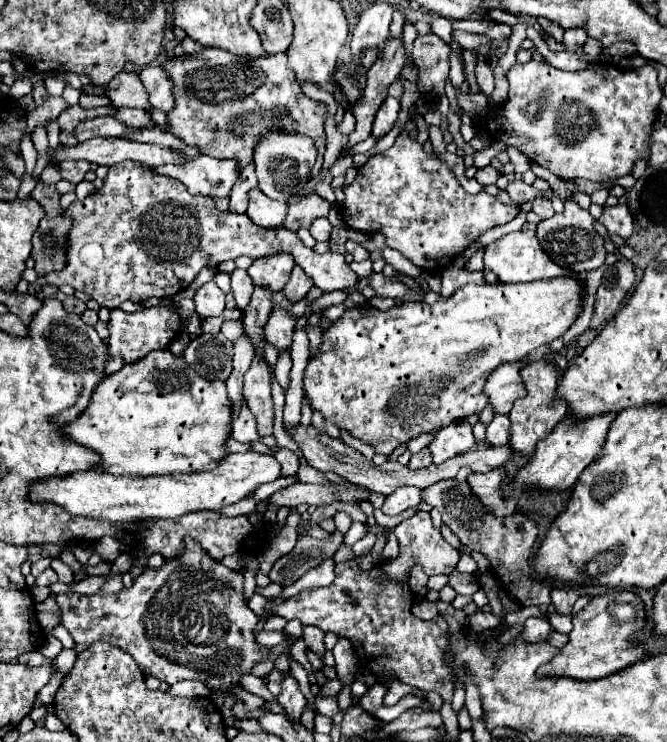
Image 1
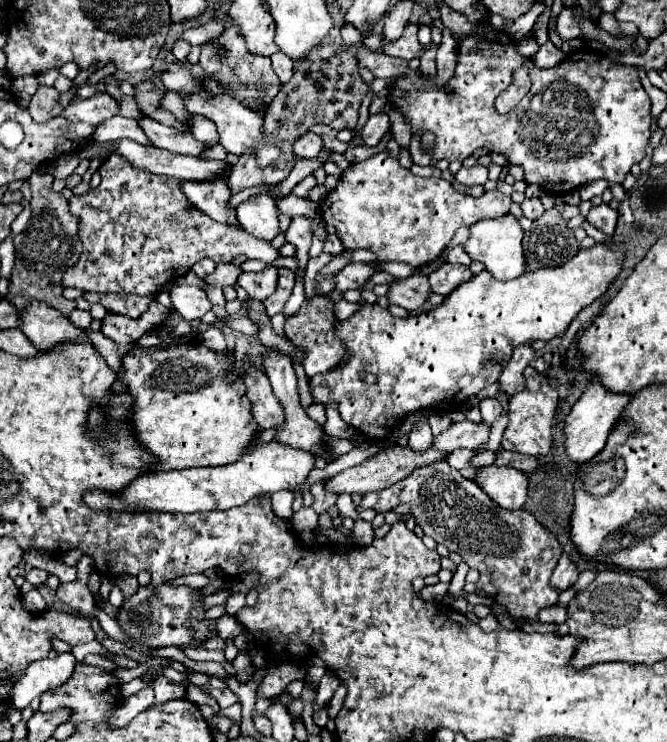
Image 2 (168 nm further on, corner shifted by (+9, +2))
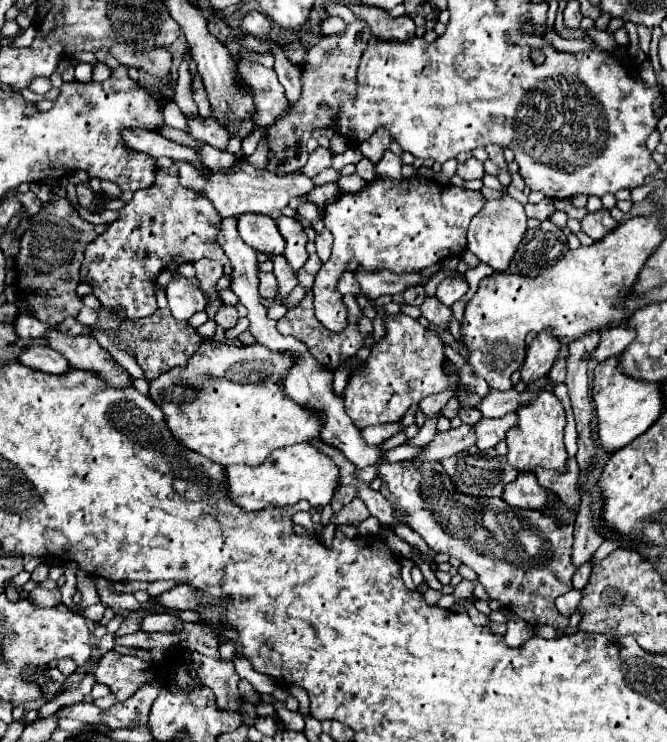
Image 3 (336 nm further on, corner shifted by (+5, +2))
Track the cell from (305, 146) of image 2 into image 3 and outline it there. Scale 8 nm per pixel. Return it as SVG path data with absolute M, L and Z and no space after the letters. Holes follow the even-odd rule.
M318 147L314 153L310 153L310 159L306 163L306 167L302 169L304 175L308 175L310 179L316 177L320 171L324 169L330 169L332 167L332 153L324 147Z

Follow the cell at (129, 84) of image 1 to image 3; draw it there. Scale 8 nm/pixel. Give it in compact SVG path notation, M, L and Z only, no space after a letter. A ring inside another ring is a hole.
M202 117L188 119L188 133L192 137L196 137L198 141L204 141L204 143L208 143L212 147L222 149L222 151L226 151L226 145L228 145L228 139L230 139L228 131L222 129L216 123L214 117L210 117L210 119L202 119Z

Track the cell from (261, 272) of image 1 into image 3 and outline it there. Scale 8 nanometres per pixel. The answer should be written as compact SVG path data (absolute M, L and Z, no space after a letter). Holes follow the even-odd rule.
M260 273L260 295L264 299L274 299L276 293L278 293L276 277L272 273Z

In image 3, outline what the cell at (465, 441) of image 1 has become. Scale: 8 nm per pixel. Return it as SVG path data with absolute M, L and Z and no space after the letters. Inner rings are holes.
M508 413L500 419L480 419L476 423L476 437L478 437L478 449L490 449L496 447L500 441L506 439L506 431L510 427L518 425L518 415Z

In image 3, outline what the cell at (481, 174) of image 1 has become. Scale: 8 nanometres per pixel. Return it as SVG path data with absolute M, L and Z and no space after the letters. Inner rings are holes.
M470 157L468 161L458 163L456 175L462 177L464 181L470 181L470 179L482 179L482 177L484 177L484 165L482 165L480 161L476 161L474 157Z

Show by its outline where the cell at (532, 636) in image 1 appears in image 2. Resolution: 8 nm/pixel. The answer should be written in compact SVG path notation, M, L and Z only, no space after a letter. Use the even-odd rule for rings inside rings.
M552 605L546 607L538 613L538 621L540 623L554 623L554 625L562 625L566 621L566 607L564 605Z

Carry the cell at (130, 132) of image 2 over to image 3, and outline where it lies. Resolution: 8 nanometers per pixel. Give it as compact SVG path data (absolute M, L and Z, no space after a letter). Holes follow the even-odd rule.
M124 131L122 137L136 151L148 153L152 157L168 157L172 161L186 161L186 163L194 165L198 171L202 171L204 177L208 175L202 159L198 159L198 153L194 149L178 145L170 139L164 139L156 131Z

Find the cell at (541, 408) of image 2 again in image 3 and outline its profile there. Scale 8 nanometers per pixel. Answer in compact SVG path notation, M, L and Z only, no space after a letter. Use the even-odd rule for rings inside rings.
M542 391L538 395L538 399L528 405L528 407L520 407L518 409L518 417L520 417L520 425L508 431L506 443L508 443L508 461L514 469L522 471L522 473L534 473L536 467L542 469L554 469L564 473L566 471L566 449L564 449L564 427L566 427L566 415L564 409L558 401L558 397L550 391Z

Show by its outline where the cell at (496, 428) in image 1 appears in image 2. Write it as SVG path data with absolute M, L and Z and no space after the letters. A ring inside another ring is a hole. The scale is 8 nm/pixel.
M484 399L484 401L480 401L480 411L482 411L482 419L488 423L488 425L492 425L500 415L502 415L502 405L500 405L500 401L498 399Z

